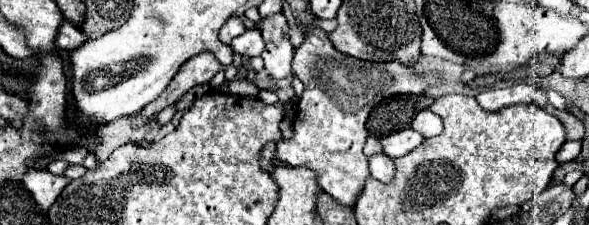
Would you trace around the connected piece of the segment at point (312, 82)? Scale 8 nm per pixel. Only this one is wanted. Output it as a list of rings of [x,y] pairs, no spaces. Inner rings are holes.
[[[323,30],[309,32],[301,48],[295,50],[293,72],[305,84],[305,92],[297,104],[295,134],[291,140],[277,142],[277,158],[289,166],[307,166],[315,170],[319,186],[341,206],[353,208],[355,198],[369,178],[367,156],[363,154],[369,112],[385,96],[423,94],[431,86],[437,86],[441,76],[439,72],[427,76],[417,74],[413,66],[399,60],[375,64],[345,56],[333,48]]]

